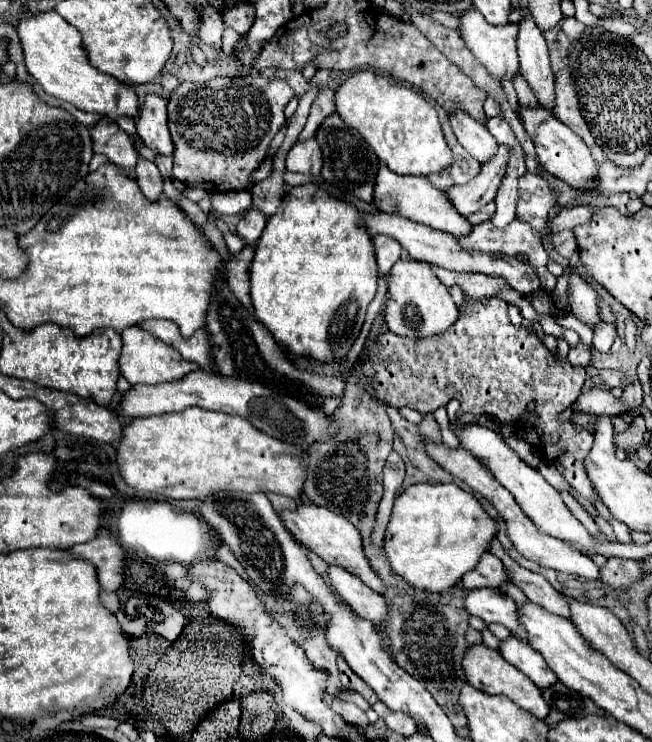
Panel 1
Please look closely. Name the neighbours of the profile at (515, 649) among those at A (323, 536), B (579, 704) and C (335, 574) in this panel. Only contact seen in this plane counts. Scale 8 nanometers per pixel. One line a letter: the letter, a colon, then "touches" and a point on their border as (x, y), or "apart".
A: apart
B: touches (550, 686)
C: apart

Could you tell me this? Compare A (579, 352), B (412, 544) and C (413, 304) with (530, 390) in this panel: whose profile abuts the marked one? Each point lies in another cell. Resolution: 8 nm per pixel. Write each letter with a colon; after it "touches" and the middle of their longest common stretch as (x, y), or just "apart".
A: touches (573, 365)
B: apart
C: touches (425, 337)

